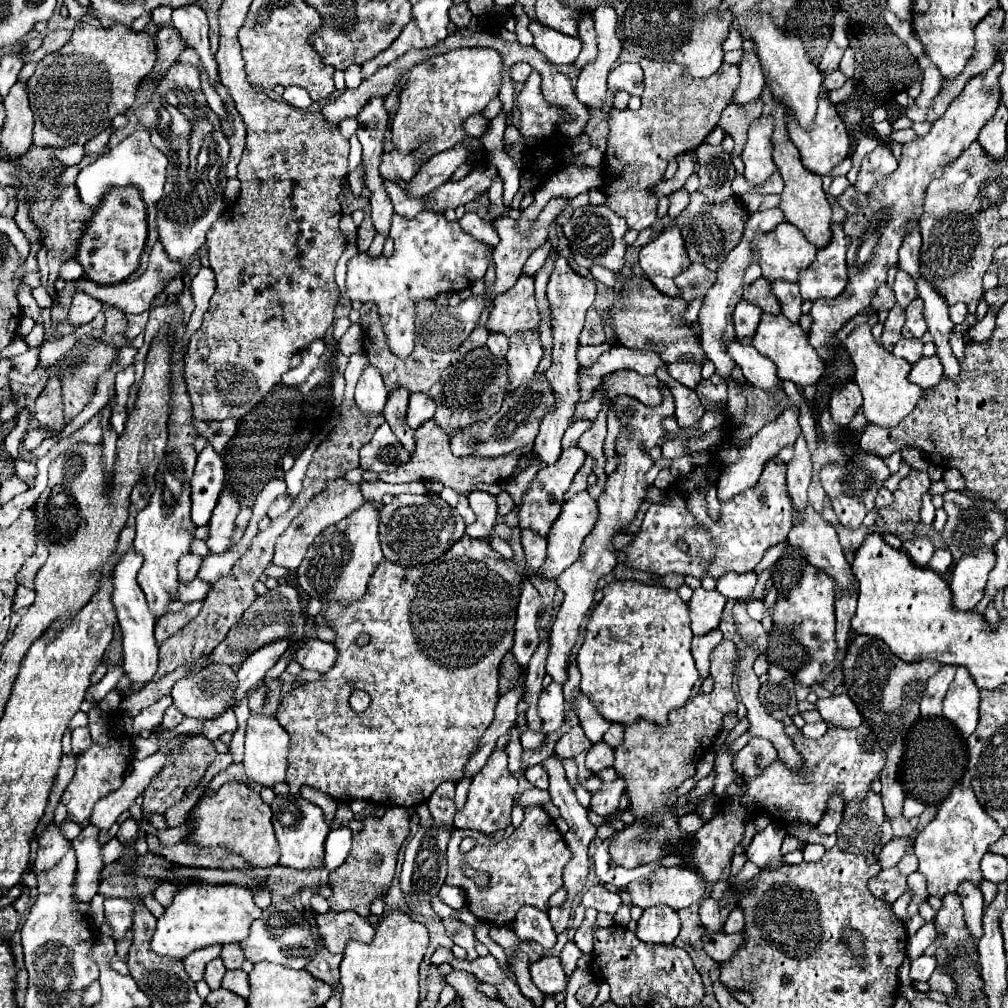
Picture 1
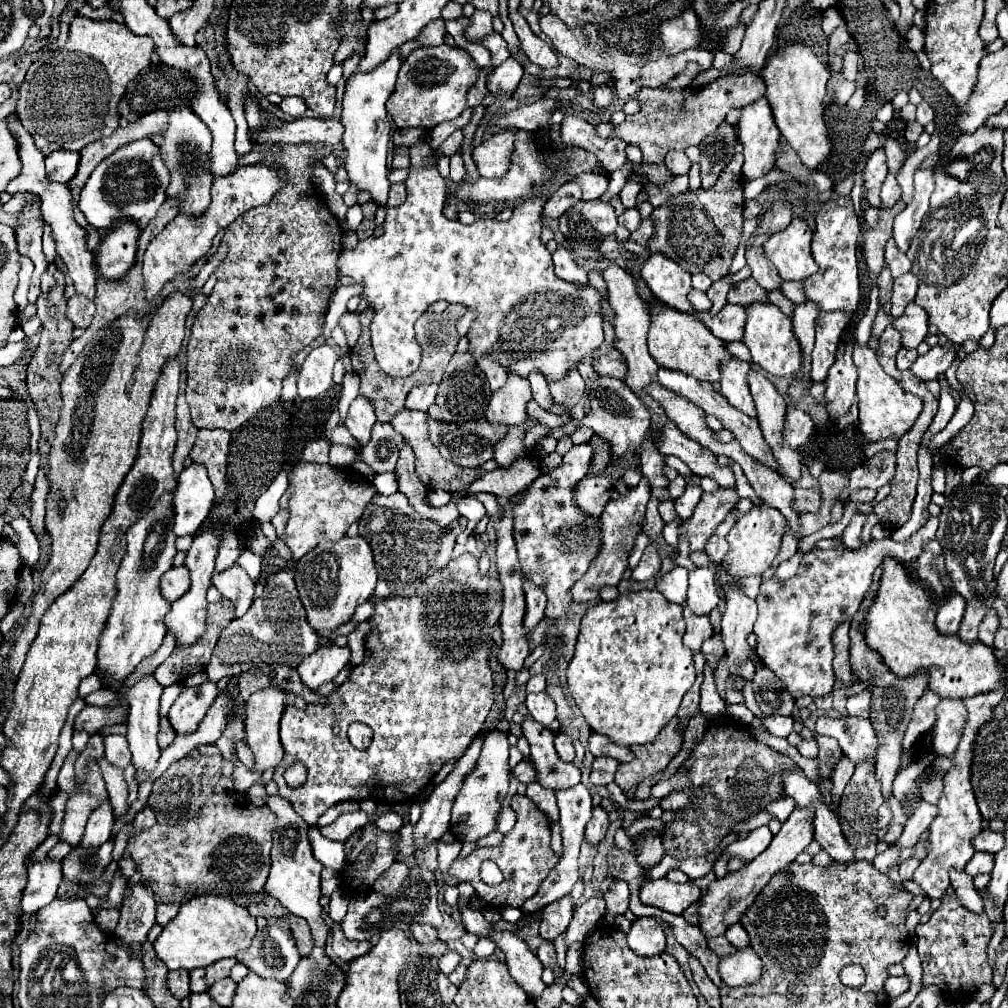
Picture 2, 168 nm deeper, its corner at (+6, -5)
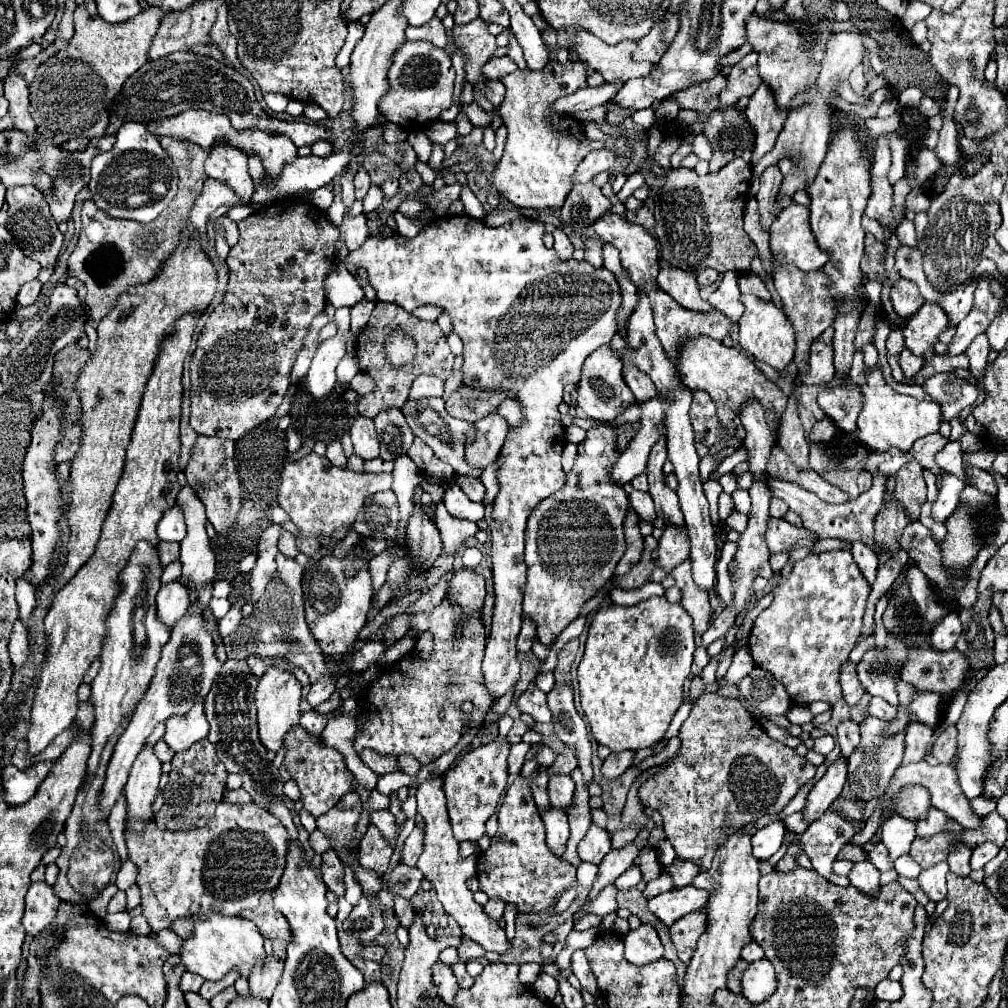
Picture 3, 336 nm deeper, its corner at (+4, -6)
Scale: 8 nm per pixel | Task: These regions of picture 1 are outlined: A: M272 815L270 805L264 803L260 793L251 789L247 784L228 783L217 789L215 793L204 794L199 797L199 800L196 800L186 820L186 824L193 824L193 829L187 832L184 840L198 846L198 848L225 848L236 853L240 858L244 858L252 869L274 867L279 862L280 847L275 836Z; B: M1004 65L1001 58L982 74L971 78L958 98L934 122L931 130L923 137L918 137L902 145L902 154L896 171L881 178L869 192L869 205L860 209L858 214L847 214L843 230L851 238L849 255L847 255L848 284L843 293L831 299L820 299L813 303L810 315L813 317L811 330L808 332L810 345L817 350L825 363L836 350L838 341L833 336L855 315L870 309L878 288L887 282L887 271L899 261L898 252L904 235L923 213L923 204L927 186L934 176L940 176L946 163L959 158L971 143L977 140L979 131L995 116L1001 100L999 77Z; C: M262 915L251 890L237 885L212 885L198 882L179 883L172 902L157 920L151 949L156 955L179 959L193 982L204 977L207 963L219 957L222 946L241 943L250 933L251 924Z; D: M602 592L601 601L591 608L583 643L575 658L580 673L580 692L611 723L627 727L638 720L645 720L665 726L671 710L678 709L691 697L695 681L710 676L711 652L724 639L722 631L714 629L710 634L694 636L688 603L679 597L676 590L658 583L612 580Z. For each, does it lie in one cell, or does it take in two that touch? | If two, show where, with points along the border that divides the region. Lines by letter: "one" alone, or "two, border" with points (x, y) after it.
A: one
B: one
C: two, border (221, 946), (210, 945), (193, 950), (182, 960)
D: two, border (694, 636), (690, 640), (689, 649), (700, 676)

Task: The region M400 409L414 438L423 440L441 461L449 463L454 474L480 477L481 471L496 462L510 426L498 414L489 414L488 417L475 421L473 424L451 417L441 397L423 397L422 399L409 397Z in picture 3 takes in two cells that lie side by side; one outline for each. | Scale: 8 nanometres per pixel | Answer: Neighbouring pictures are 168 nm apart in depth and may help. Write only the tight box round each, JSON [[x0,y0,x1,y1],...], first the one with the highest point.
[[400,397,480,477],[464,414,510,471]]

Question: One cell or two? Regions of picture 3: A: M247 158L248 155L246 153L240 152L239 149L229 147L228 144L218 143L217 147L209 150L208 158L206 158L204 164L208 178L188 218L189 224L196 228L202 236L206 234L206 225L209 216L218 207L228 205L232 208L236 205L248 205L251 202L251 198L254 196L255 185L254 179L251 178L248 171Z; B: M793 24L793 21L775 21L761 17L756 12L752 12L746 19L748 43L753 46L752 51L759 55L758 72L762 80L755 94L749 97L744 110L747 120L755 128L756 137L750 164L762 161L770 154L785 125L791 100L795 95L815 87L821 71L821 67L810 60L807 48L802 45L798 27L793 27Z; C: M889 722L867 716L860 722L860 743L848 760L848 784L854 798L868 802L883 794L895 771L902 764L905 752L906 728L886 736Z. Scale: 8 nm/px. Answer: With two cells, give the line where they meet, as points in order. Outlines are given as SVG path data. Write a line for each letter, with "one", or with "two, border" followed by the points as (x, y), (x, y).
A: two, border (208, 178), (221, 180), (244, 203)
B: two, border (762, 82), (770, 88), (776, 103), (787, 111)
C: one

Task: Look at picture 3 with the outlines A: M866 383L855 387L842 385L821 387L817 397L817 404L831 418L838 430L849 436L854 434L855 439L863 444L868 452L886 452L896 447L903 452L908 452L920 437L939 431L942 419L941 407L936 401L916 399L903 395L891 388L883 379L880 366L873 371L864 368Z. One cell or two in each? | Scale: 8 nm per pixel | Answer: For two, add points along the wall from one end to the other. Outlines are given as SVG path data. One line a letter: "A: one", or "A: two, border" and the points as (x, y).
A: two, border (860, 386), (863, 402), (857, 415), (854, 434)

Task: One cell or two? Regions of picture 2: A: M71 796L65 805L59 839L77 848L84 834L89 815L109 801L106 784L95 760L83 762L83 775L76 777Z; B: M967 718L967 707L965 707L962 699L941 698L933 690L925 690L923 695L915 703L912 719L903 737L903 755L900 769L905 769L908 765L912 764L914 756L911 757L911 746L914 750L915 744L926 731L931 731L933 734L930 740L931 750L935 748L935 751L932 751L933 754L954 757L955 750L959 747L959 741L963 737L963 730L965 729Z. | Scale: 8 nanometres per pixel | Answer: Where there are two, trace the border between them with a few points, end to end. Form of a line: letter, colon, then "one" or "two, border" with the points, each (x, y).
A: one
B: two, border (941, 698), (934, 708), (935, 719), (931, 731)

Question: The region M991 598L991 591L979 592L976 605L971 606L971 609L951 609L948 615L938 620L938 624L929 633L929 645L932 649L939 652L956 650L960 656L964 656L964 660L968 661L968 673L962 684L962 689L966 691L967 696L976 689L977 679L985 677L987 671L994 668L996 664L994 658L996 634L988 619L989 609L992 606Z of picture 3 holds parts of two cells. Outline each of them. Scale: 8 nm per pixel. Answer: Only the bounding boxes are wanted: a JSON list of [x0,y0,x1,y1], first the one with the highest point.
[[955,591,996,696],[929,608,962,652]]

